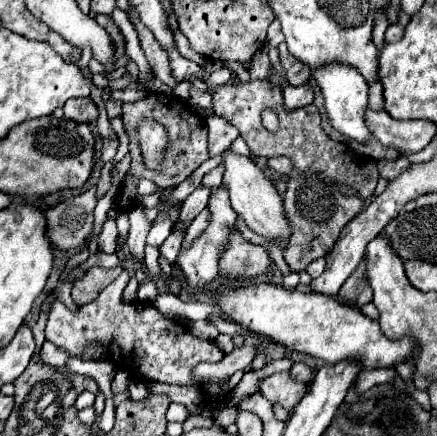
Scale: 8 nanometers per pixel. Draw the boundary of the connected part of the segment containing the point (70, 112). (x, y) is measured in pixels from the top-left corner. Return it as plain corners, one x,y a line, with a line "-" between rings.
72,98
64,104
64,118
74,122
92,122
98,118
98,108
90,98

